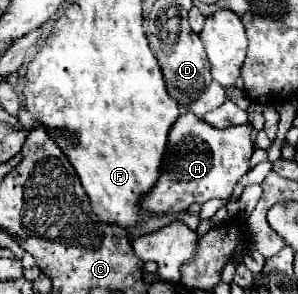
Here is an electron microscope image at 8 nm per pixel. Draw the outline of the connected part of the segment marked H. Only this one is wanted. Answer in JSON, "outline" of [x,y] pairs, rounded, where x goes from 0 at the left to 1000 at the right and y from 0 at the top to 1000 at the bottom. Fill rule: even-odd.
{"outline":[[[624,378],[577,425],[564,459],[557,527],[544,541],[544,582],[530,629],[477,663],[470,711],[510,731],[564,731],[624,718],[644,690],[691,690],[698,677],[772,677],[799,609],[839,575],[846,425],[785,425],[772,439],[718,439],[691,412],[664,405],[644,378]]]}

